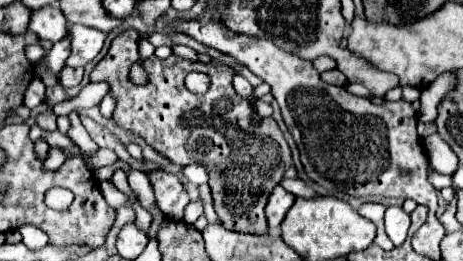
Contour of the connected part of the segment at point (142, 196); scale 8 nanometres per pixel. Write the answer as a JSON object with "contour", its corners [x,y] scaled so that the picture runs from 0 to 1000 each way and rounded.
{"contour":[[[285,648],[285,655],[272,663],[272,670],[276,670],[281,716],[285,716],[285,732],[289,732],[298,778],[307,785],[307,801],[315,801],[315,808],[328,824],[328,854],[324,854],[324,885],[320,885],[320,900],[324,900],[324,916],[333,916],[337,893],[346,885],[350,854],[359,847],[359,831],[350,824],[350,808],[346,808],[341,785],[337,785],[337,762],[333,762],[333,739],[328,739],[320,670],[311,670],[311,663],[294,655],[294,648]]]}

